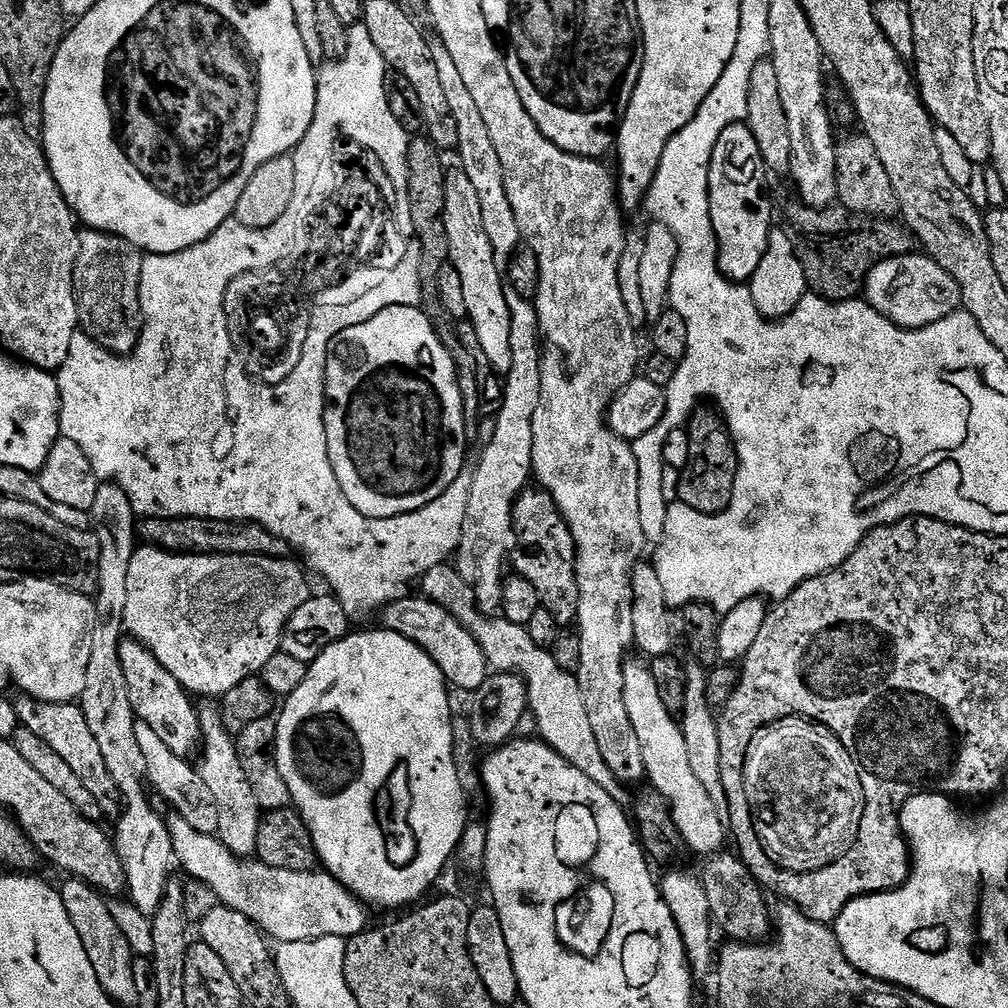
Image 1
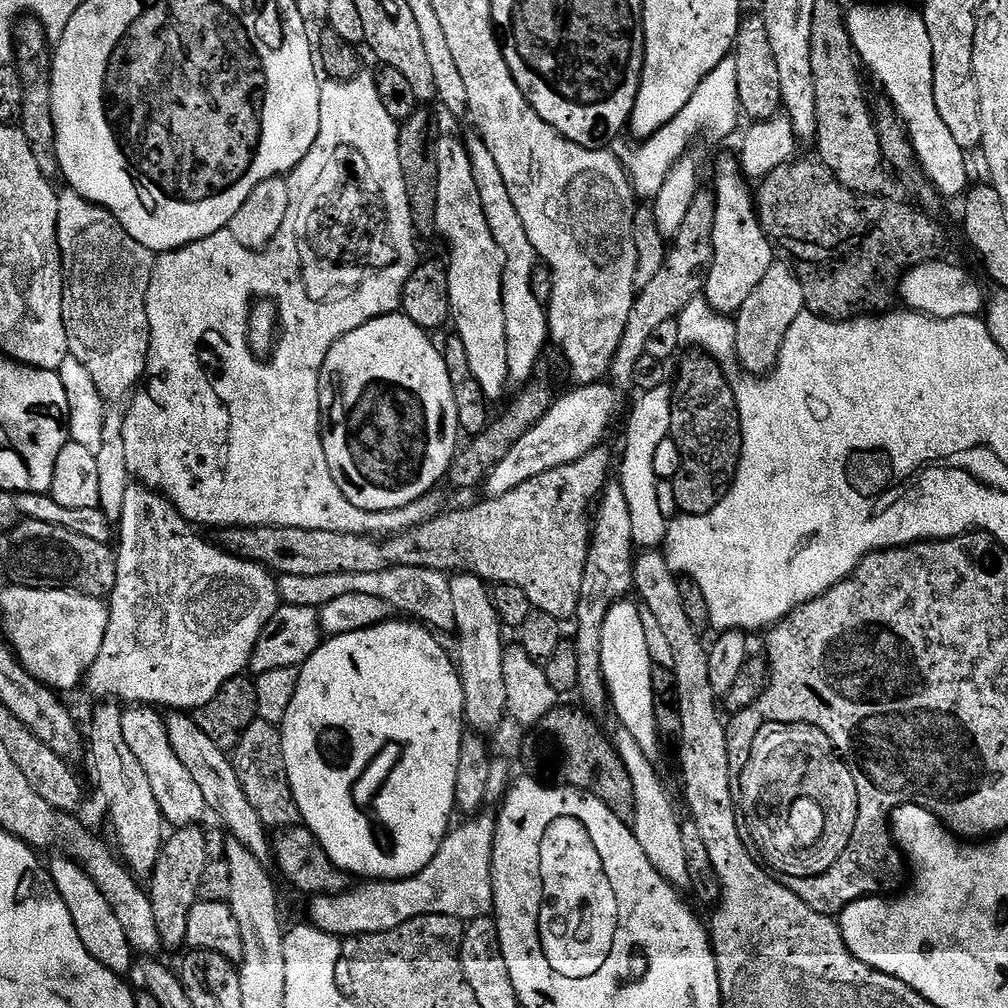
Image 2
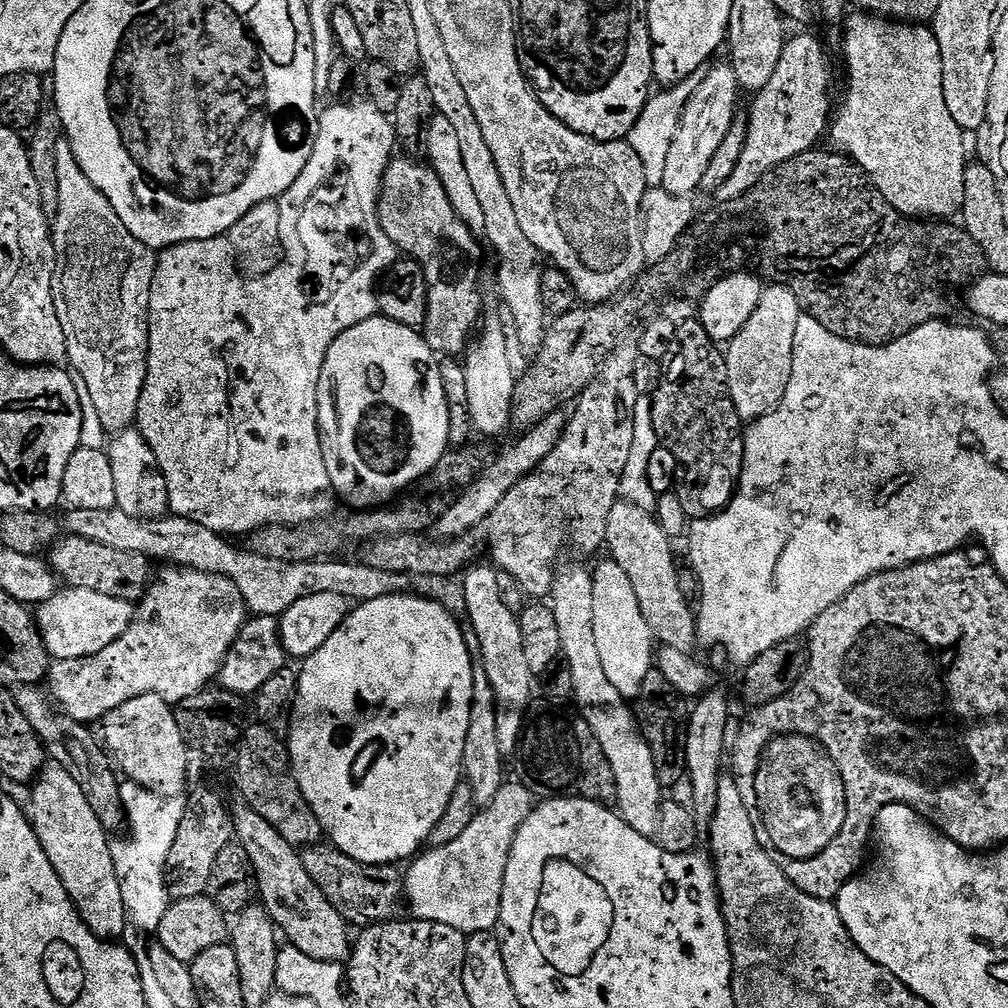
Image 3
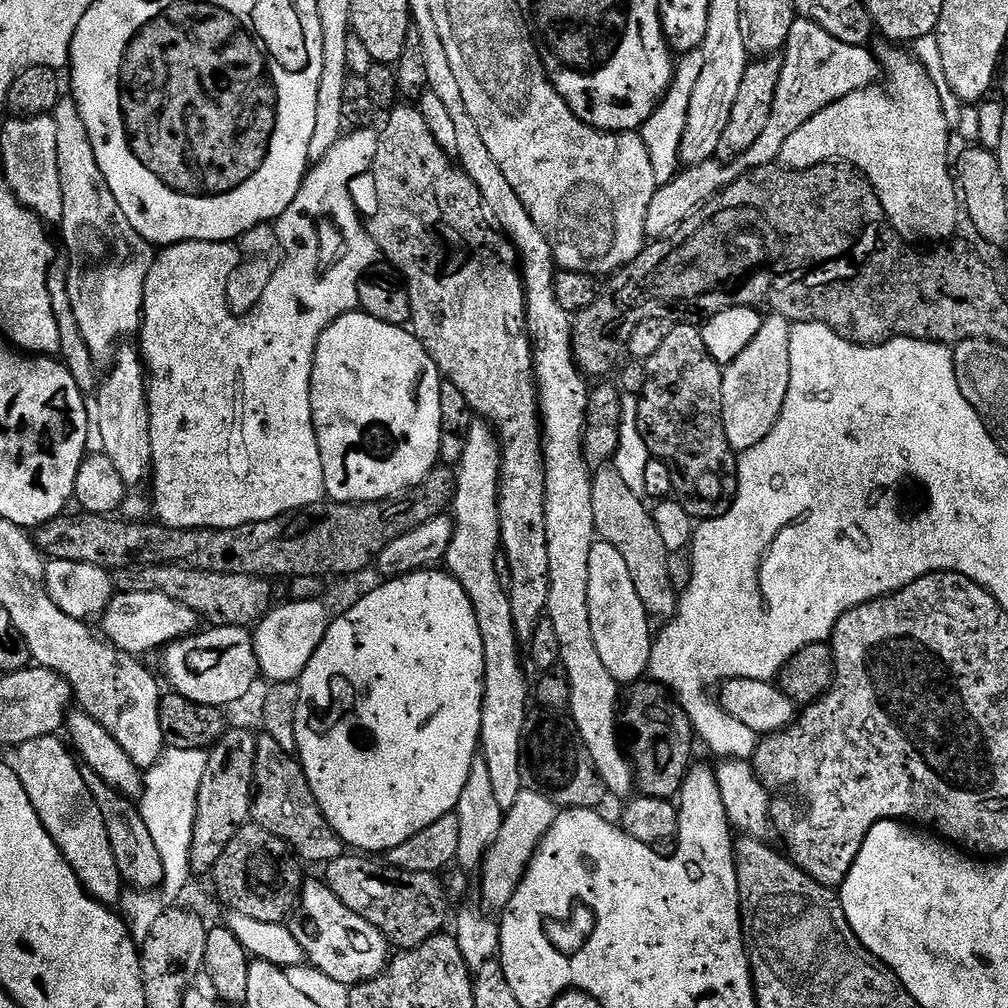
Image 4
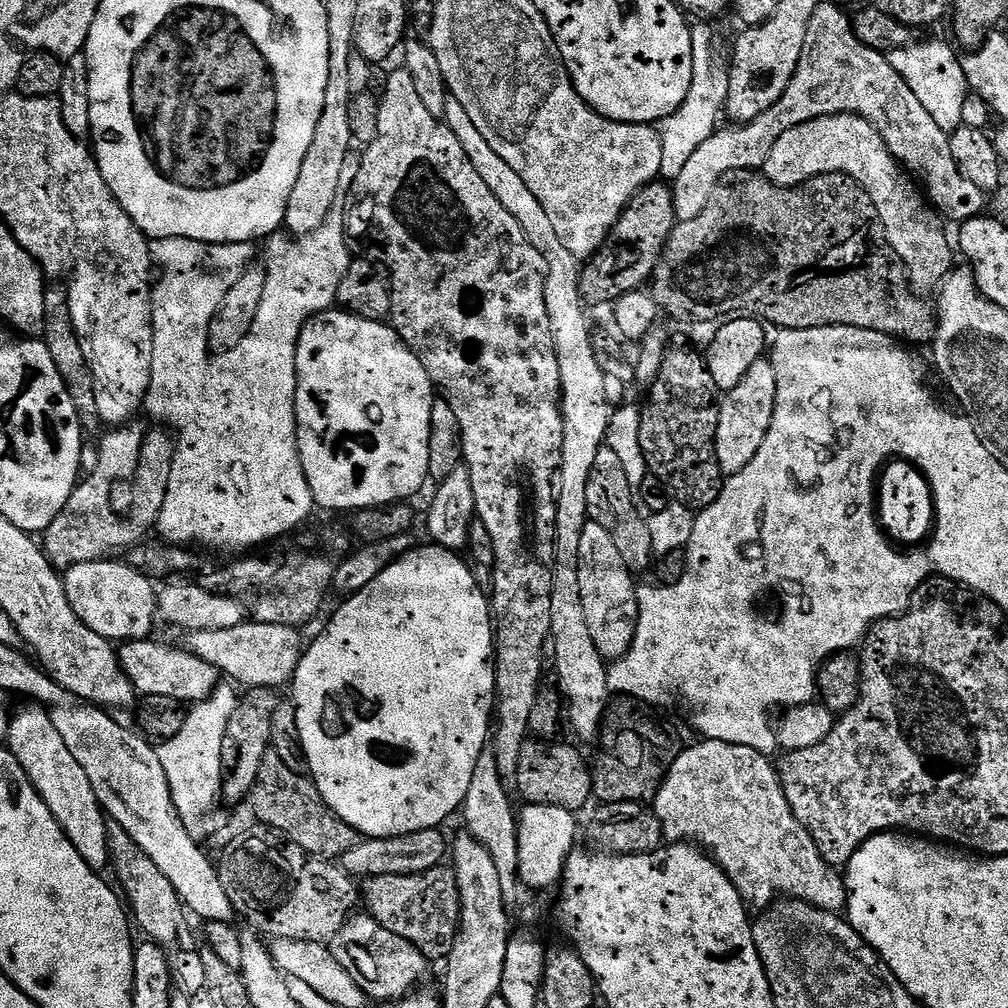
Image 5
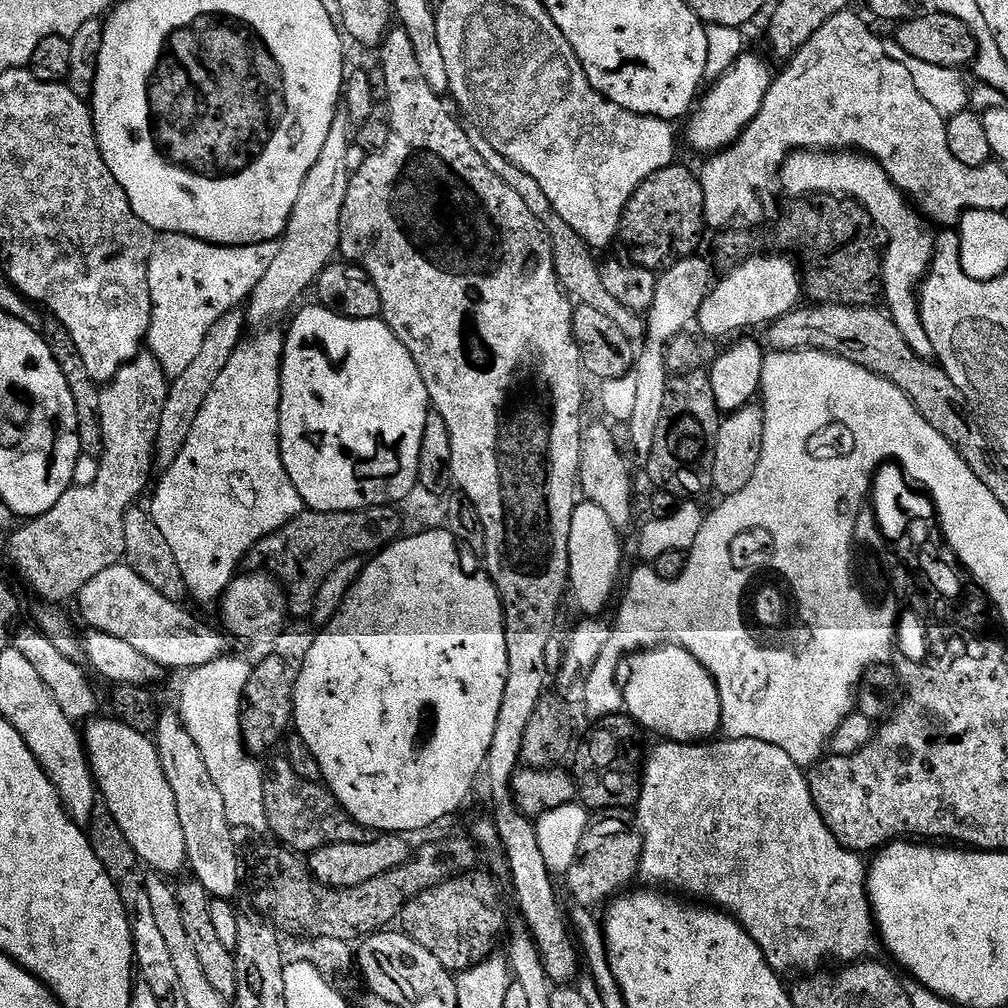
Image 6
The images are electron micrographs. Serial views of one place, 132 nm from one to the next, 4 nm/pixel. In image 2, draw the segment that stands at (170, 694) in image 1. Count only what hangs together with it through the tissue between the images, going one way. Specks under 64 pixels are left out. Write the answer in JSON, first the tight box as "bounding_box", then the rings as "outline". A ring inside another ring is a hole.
{"bounding_box":[166,711,274,861],"outline":[[[169,711],[166,723],[172,749],[177,758],[190,770],[194,782],[198,782],[198,790],[202,790],[208,808],[216,811],[224,819],[225,826],[232,831],[231,835],[235,839],[241,840],[258,859],[267,861],[274,852],[270,836],[268,840],[269,829],[260,821],[258,810],[250,806],[236,773],[236,765],[230,759],[229,753],[219,748],[210,738],[206,738],[206,734],[202,734],[195,719],[187,711]]]}

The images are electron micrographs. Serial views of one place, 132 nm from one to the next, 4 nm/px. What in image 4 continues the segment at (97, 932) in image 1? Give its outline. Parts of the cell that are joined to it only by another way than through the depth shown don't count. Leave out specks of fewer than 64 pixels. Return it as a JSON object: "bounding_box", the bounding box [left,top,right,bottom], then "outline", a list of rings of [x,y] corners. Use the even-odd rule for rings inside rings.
{"bounding_box":[14,735,126,905],"outline":[[[59,735],[34,738],[15,749],[14,767],[42,826],[54,838],[60,853],[82,882],[82,886],[100,904],[119,905],[126,885],[120,878],[110,838],[106,838],[106,822],[98,810],[98,802],[90,794],[84,772],[73,749]]]}

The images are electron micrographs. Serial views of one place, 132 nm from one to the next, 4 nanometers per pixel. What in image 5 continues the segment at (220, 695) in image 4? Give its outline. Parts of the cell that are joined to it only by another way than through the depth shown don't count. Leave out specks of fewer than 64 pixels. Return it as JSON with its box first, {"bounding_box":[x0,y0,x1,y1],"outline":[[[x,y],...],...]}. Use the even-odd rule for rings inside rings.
{"bounding_box":[118,638,222,706],"outline":[[[156,638],[121,643],[118,655],[126,678],[130,678],[141,697],[174,698],[191,706],[205,700],[222,680],[221,673],[210,662],[204,662],[202,658],[188,651],[187,647],[171,648],[168,644],[159,644]]]}

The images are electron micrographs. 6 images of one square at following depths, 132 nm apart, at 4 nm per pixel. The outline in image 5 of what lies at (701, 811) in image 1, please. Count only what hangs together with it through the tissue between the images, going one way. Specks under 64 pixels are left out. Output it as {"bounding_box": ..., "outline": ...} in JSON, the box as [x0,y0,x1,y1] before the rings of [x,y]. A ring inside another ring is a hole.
{"bounding_box":[578,523,640,661],"outline":[[[588,523],[582,530],[582,543],[578,549],[578,586],[582,586],[582,606],[586,609],[586,626],[590,626],[590,638],[604,655],[605,661],[624,656],[634,642],[636,623],[640,617],[636,601],[637,585],[632,584],[634,574],[622,562],[614,538],[602,530],[602,526]]]}

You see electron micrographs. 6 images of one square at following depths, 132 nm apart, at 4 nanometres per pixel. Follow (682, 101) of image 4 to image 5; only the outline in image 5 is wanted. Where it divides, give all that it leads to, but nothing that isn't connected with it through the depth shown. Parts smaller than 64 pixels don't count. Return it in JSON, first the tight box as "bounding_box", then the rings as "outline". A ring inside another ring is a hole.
{"bounding_box":[658,22,728,182],"outline":[[[696,22],[691,25],[692,45],[694,46],[694,78],[690,82],[690,94],[686,94],[686,102],[674,110],[658,125],[662,142],[662,166],[660,176],[671,182],[682,174],[686,162],[718,130],[716,124],[722,120],[724,104],[728,100],[728,74],[725,65],[716,64],[716,32],[708,22]]]}

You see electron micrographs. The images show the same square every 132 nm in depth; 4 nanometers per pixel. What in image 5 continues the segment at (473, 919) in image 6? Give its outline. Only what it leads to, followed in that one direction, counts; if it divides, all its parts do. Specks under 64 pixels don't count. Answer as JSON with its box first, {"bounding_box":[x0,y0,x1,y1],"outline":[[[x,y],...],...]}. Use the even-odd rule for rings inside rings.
{"bounding_box":[362,866,460,961],"outline":[[[441,866],[426,870],[422,874],[386,874],[369,876],[362,884],[362,904],[367,915],[378,921],[390,934],[406,938],[429,961],[443,961],[452,952],[456,935],[460,933],[460,894],[456,870],[451,866]]]}

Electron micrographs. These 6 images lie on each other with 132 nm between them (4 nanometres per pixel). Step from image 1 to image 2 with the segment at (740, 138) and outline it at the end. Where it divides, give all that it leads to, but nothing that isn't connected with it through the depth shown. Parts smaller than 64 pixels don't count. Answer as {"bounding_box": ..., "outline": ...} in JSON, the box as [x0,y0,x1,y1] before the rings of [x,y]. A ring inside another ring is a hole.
{"bounding_box":[703,155,774,314],"outline":[[[735,155],[724,156],[716,164],[716,209],[714,210],[714,258],[704,282],[703,299],[716,312],[735,314],[742,302],[754,294],[758,282],[774,263],[774,245],[760,225],[754,188],[744,175]]]}

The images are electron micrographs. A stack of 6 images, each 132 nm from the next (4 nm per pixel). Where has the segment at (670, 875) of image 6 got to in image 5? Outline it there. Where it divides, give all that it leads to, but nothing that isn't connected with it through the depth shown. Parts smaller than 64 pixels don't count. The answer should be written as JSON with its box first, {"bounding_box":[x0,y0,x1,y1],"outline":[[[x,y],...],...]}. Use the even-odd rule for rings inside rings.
{"bounding_box":[654,739,848,913],"outline":[[[705,739],[696,743],[700,744],[692,744],[689,748],[687,745],[674,766],[670,766],[654,801],[654,811],[665,841],[691,842],[703,848],[724,871],[726,878],[734,882],[749,909],[763,910],[781,896],[804,900],[827,912],[839,913],[848,903],[844,877],[824,861],[806,826],[794,818],[794,810],[790,810],[790,802],[786,802],[782,790],[777,765],[769,757],[758,754],[758,750],[750,750],[750,746]]]}

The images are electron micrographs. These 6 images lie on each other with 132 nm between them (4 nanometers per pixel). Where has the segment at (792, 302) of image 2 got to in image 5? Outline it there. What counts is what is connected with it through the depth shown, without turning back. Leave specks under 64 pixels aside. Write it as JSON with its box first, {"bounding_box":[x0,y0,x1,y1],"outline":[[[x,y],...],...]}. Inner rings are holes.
{"bounding_box":[716,358,778,477],"outline":[[[768,358],[754,362],[754,366],[746,370],[746,378],[742,378],[742,382],[734,386],[734,390],[723,393],[720,400],[716,453],[718,466],[725,477],[738,474],[738,470],[746,470],[746,466],[750,466],[750,458],[754,458],[762,442],[766,442],[766,434],[774,418],[777,394],[778,378],[774,378],[774,366]]]}

